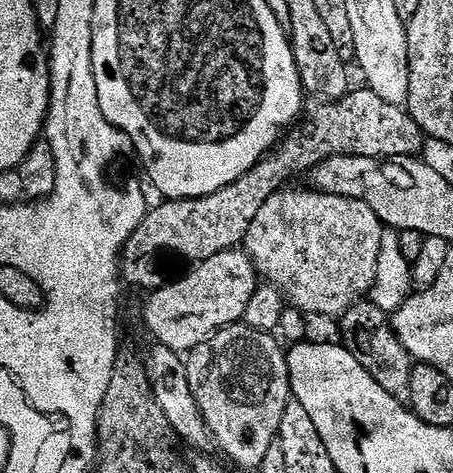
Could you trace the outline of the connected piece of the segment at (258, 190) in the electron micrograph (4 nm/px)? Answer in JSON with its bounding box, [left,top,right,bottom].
[123,88,426,291]

